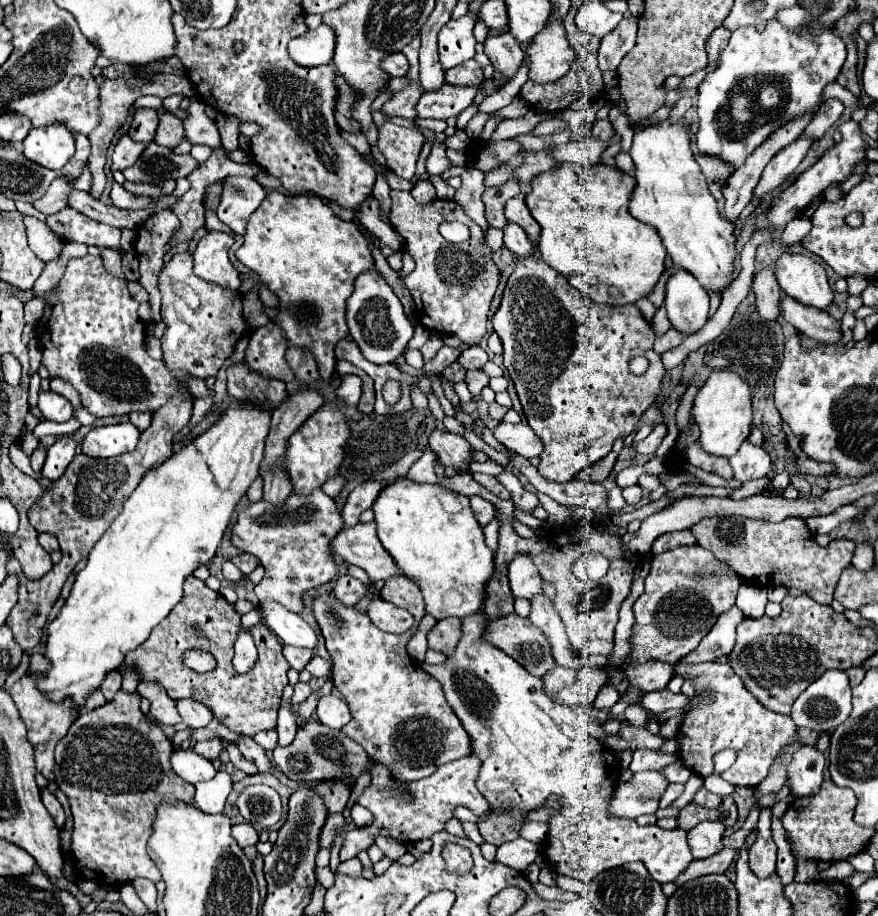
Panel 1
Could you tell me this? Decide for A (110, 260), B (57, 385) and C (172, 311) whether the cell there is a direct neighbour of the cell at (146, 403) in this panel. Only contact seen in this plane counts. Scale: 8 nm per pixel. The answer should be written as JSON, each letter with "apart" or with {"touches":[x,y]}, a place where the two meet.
{"A":{"touches":[108,272]},"B":{"touches":[72,385]},"C":{"touches":[171,372]}}

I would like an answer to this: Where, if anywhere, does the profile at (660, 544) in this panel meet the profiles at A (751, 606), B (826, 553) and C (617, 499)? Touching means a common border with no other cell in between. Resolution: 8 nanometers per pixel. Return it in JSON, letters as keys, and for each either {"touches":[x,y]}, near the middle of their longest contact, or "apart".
{"A":"apart","B":{"touches":[693,536]},"C":"apart"}

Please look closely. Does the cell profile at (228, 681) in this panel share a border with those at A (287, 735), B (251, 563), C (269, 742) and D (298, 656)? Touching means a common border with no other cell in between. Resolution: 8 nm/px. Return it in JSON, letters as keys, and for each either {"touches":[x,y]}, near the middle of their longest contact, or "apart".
{"A":{"touches":[279,705]},"B":"apart","C":{"touches":[263,730]},"D":{"touches":[285,657]}}

